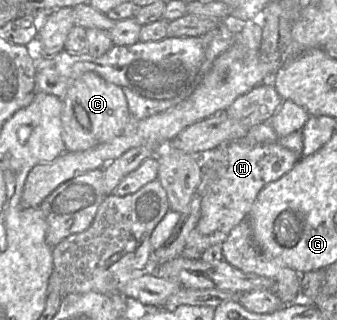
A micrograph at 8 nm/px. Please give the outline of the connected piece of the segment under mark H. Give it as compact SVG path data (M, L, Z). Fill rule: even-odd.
M241 140L222 143L201 155L204 180L197 187L197 193L202 197L201 215L181 254L188 259L200 259L207 248L222 244L230 231L248 218L260 190L281 178L299 160L294 152L277 143L248 145Z

